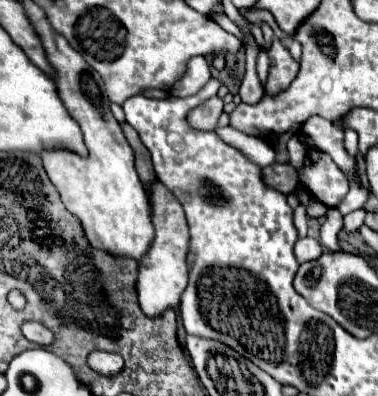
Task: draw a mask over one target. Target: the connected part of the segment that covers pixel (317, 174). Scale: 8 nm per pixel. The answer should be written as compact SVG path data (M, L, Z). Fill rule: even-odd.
M314 152L312 158L306 160L304 168L300 168L298 172L310 188L312 196L328 208L338 206L348 194L348 180L344 172L324 152Z

